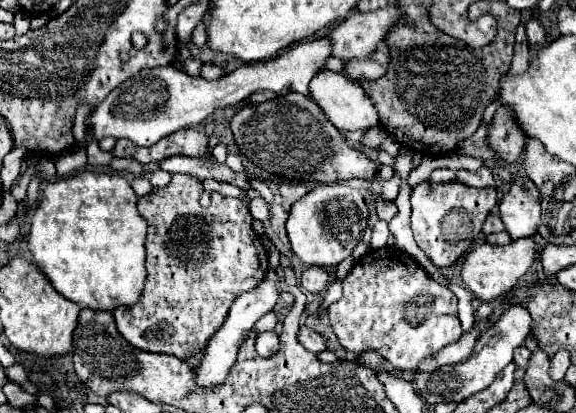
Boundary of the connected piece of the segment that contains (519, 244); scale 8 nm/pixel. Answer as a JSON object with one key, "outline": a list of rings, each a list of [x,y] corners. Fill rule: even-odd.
{"outline":[[[529,237],[517,239],[503,247],[481,243],[465,255],[463,265],[461,265],[461,279],[477,299],[491,303],[503,295],[507,295],[517,285],[517,281],[531,269],[535,257],[537,257],[537,249]]]}

